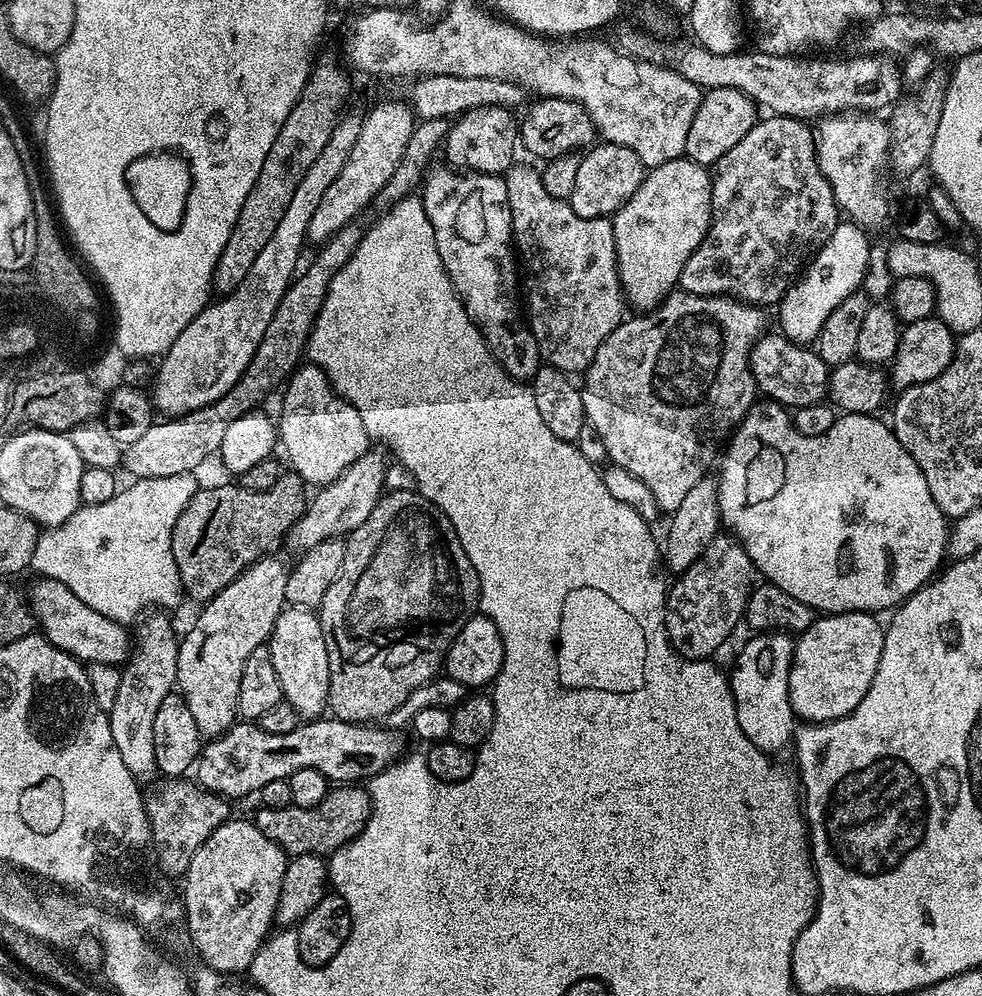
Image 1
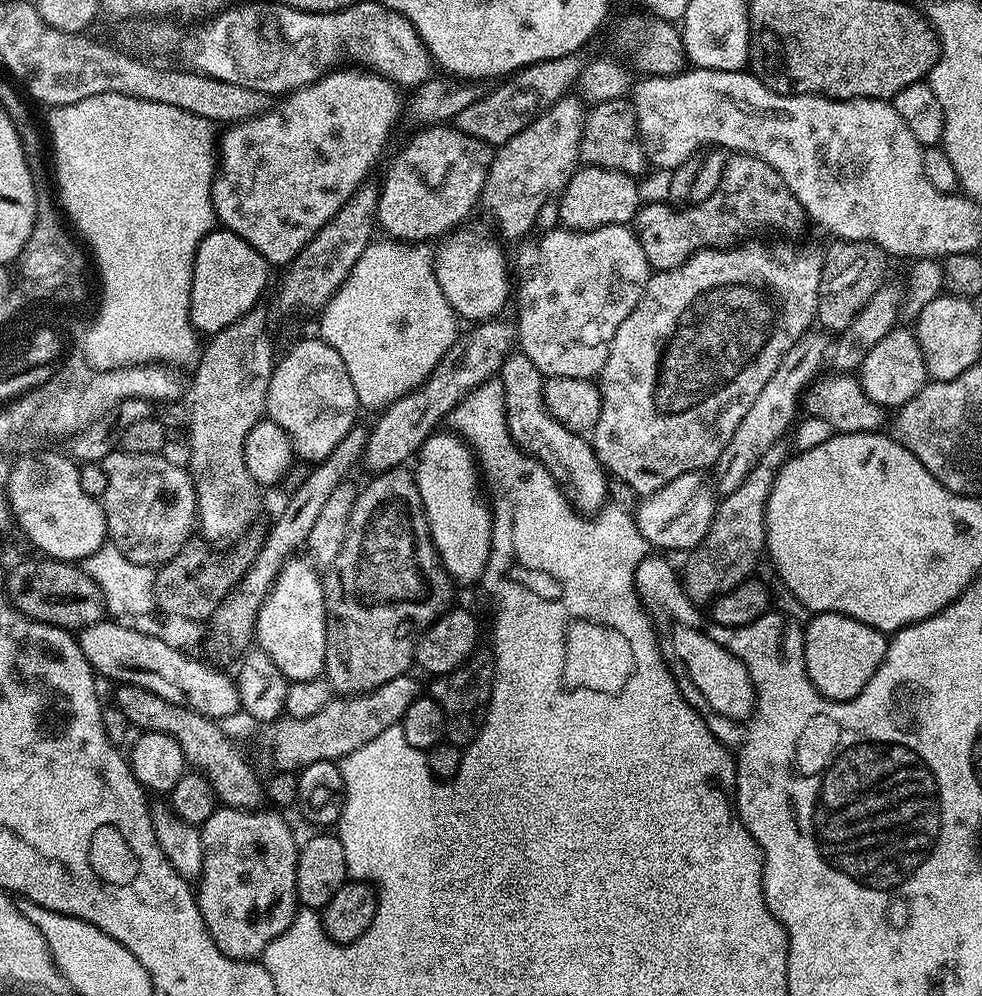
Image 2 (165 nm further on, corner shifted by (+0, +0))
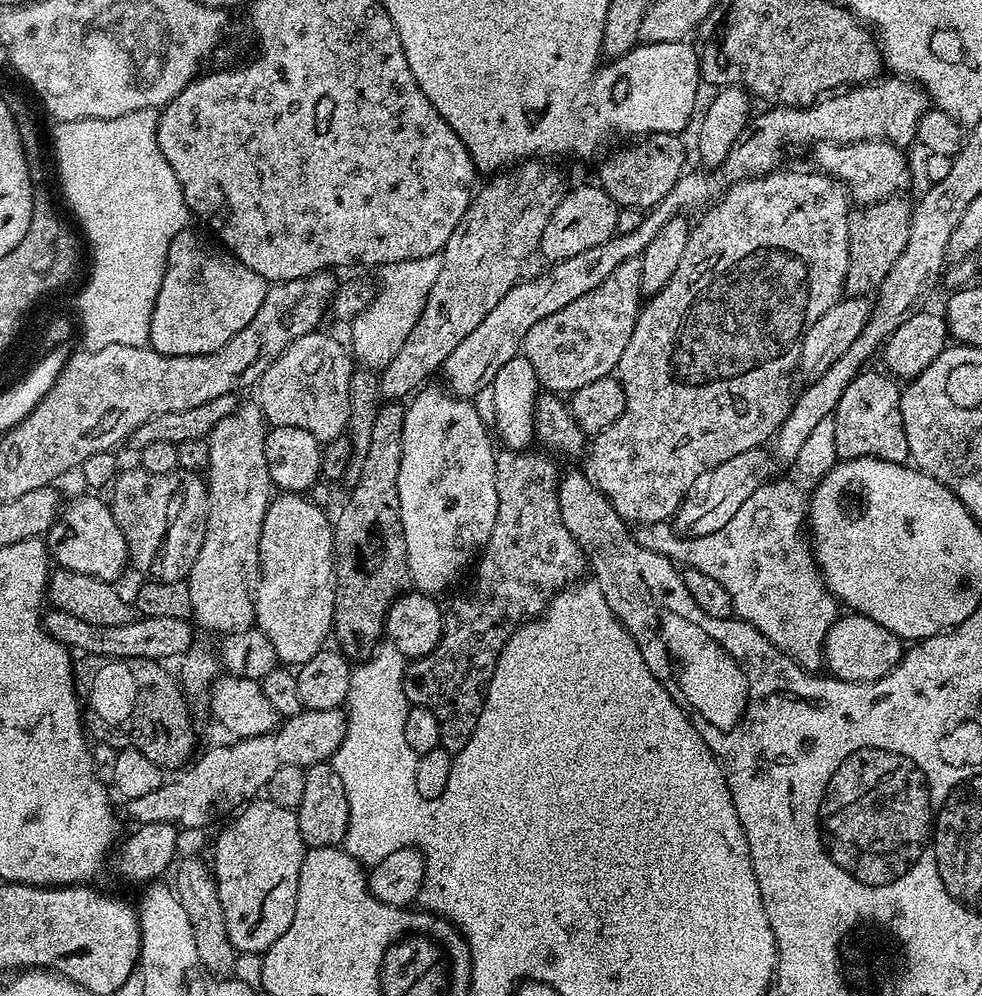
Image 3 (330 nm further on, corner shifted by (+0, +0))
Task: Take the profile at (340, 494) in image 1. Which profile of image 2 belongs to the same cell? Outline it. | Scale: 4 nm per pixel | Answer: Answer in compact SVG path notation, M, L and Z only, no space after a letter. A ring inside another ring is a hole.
M497 318L477 323L469 328L472 329L465 336L463 333L452 343L450 350L446 350L446 354L440 359L436 369L428 375L427 380L420 387L415 388L412 392L407 392L377 415L380 417L377 418L376 425L371 425L362 461L363 467L369 468L369 473L385 472L391 468L407 465L419 453L420 447L427 442L428 437L441 427L449 413L461 404L478 385L486 383L487 380L493 379L499 373L501 366L504 365L504 359L514 348L513 325L509 321L507 324L504 318Z

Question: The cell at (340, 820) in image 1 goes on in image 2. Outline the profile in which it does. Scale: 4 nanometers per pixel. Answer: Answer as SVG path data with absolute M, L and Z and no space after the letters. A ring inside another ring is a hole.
M121 684L115 690L115 707L120 708L129 725L145 732L170 734L170 738L182 746L185 761L212 783L216 799L223 807L249 810L265 807L266 797L261 777L256 777L255 770L244 761L243 754L232 745L231 738L220 729L223 727L217 721L198 714L193 708L166 702L166 698L158 698L158 694L150 694L150 690L142 690L133 684Z

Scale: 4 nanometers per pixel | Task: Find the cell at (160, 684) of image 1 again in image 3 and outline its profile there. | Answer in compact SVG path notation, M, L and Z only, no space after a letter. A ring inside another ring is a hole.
M188 856L180 865L177 863L176 884L174 891L182 902L182 910L186 910L186 918L190 918L190 926L194 932L194 942L198 946L198 958L213 974L228 974L236 964L238 953L228 941L225 919L222 918L222 906L218 902L216 881L209 867L196 856Z

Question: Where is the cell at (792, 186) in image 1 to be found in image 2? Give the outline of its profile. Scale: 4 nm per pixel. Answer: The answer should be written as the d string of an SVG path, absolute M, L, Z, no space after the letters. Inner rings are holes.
M732 154L725 159L724 177L722 182L718 182L718 190L714 190L714 194L710 194L710 198L706 198L700 204L692 204L690 210L692 216L687 216L686 213L680 212L684 210L674 210L673 205L668 202L644 202L636 209L636 216L632 219L630 227L646 254L649 269L668 272L701 248L736 246L755 237L752 236L755 232L781 232L784 236L792 236L795 232L802 231L804 224L806 225L804 207L798 202L798 198L794 198L794 194L790 194L790 186L786 186L786 182L774 170L774 166L762 162L762 158L757 156L743 154Z

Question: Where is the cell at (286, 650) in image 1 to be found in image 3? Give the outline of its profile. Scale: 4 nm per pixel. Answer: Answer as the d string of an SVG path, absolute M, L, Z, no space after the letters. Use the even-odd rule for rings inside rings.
M280 494L269 503L260 535L260 580L256 584L255 627L274 646L277 661L284 666L310 662L324 647L324 639L332 632L332 615L336 601L332 530L334 527L318 505L304 494Z

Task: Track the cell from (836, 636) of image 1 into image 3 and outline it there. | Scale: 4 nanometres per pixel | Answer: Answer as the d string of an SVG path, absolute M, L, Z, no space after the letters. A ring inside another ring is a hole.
M844 614L832 623L832 629L824 639L822 664L829 668L835 679L848 686L869 684L894 670L906 648L899 636L895 636L886 626L874 622L865 616Z

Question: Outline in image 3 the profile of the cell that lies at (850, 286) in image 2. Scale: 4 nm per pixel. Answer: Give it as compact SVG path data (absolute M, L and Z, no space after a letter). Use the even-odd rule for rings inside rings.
M889 198L869 205L860 212L853 211L848 217L848 269L844 279L844 292L848 296L863 296L875 293L898 262L898 254L906 248L912 221L912 208L901 198Z

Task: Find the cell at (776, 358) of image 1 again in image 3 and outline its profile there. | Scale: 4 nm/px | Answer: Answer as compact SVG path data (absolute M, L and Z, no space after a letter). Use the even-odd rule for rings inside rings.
M860 371L848 383L846 390L842 390L842 398L838 398L836 411L831 415L837 457L840 460L853 460L869 456L895 464L905 463L909 459L909 454L900 409L901 385L883 371L868 371Z

